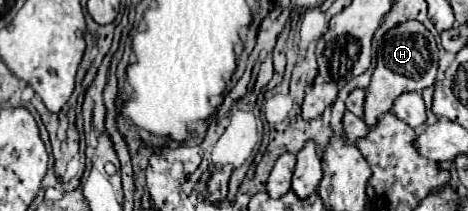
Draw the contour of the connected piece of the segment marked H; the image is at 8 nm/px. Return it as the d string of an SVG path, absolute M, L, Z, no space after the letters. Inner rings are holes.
M406 20L404 24L396 24L396 28L390 28L376 50L376 68L364 98L364 122L368 126L374 126L380 114L390 112L394 100L400 94L420 92L422 88L432 86L436 80L436 70L438 46L434 34L424 24L420 24L418 20Z

